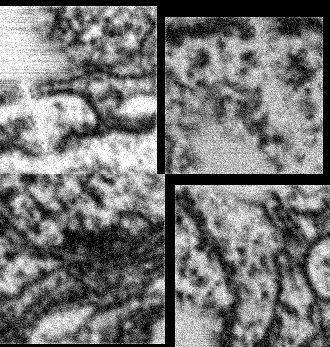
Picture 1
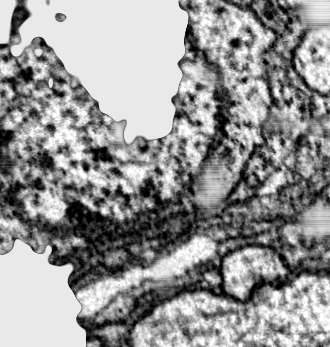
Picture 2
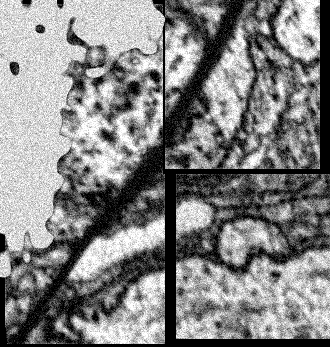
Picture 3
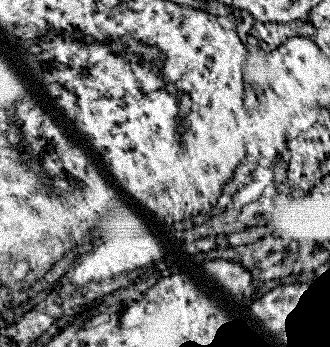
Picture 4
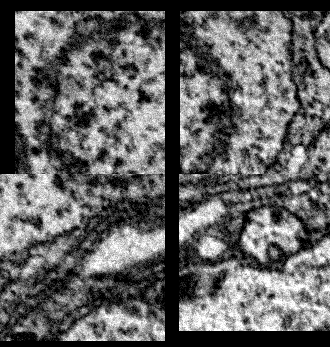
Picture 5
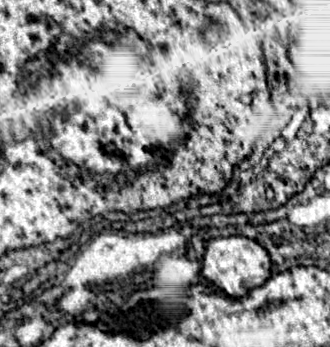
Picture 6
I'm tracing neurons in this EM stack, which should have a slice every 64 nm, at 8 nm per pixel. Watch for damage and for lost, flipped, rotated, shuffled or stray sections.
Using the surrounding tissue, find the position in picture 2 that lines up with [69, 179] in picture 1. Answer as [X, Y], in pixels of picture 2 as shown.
[73, 168]

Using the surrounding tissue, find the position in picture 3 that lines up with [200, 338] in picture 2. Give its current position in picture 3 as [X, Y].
[192, 305]

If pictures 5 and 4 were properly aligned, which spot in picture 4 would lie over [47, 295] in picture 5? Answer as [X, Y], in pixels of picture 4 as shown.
[33, 299]

